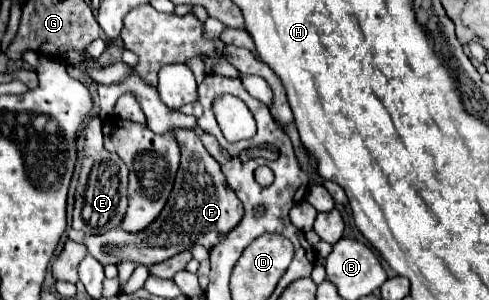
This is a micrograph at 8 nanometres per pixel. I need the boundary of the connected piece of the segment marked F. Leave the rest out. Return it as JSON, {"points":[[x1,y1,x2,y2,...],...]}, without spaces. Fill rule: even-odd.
{"points":[[177,131,177,143,181,147,181,167,175,177,173,195,169,195,161,215,135,235,119,229,111,229,103,235,85,235,87,251,101,263,101,265,117,265,121,261,133,261,137,265,157,265,173,255,193,247,205,245,213,247,225,233,235,227,243,217,243,205,237,199,235,191,227,187,227,181,221,173,219,163,207,155,201,139,195,131]]}

